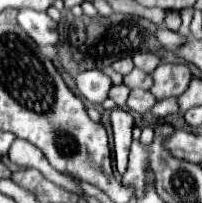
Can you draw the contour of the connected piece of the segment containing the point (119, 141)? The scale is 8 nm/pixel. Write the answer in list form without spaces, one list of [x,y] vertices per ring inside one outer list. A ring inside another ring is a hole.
[[[121,107],[111,111],[111,125],[113,125],[113,147],[115,147],[115,163],[117,171],[125,173],[127,157],[131,147],[131,129],[133,129],[133,115]]]

